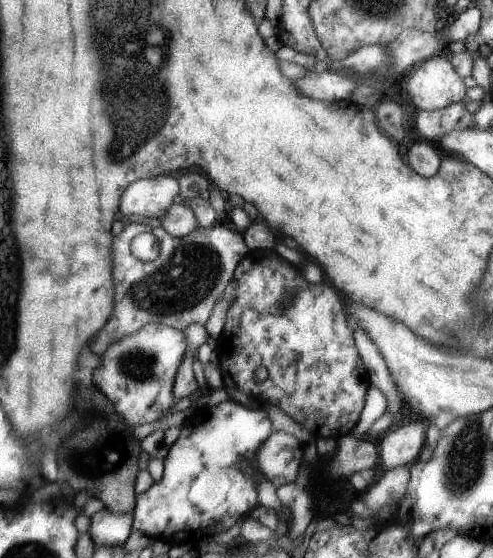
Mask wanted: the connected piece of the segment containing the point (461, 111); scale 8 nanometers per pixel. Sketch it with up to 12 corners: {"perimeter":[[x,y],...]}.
{"perimeter":[[457,102],[419,111],[420,138],[435,144],[453,130],[471,128],[475,117]]}

